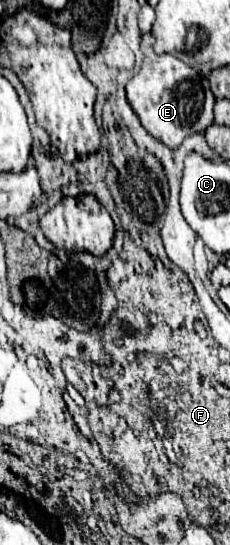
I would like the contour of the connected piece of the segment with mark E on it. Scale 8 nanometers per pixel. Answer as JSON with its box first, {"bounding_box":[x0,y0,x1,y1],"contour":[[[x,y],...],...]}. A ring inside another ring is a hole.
{"bounding_box":[128,34,214,148],"contour":[[[142,34],[142,52],[144,62],[140,72],[128,82],[128,102],[132,110],[138,114],[142,126],[162,140],[170,148],[178,148],[186,136],[204,132],[214,122],[214,94],[206,76],[198,74],[194,68],[186,66],[180,58],[172,54],[156,54],[152,50],[154,36]]]}

